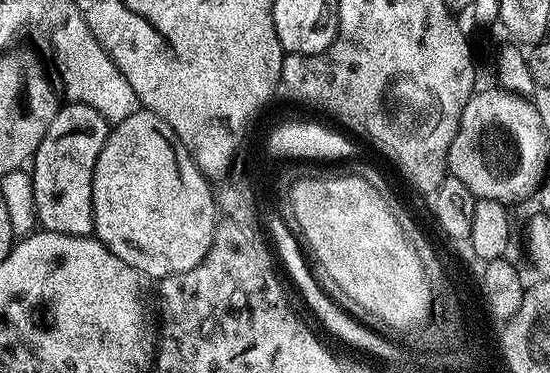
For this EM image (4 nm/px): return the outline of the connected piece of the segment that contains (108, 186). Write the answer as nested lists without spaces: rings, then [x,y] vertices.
[[[140,108],[107,133],[104,148],[96,160],[92,180],[94,234],[139,275],[161,280],[170,274],[188,272],[202,263],[214,239],[216,194],[212,188],[210,191],[210,186],[168,123],[151,110]]]

